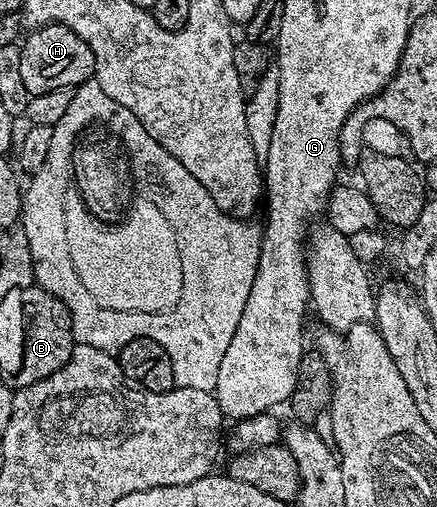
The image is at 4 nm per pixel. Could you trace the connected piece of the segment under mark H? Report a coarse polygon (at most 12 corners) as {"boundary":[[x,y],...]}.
{"boundary":[[48,23],[19,49],[29,96],[75,89],[95,76],[90,45]]}

